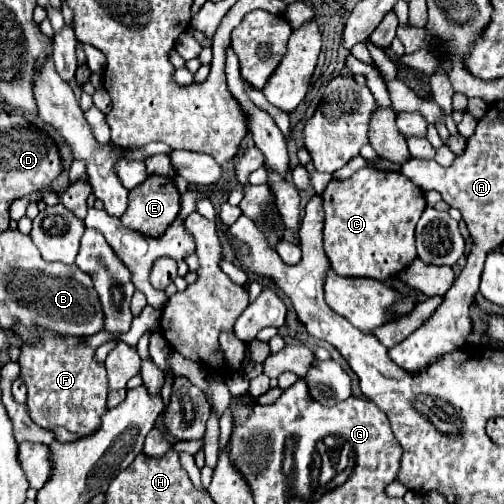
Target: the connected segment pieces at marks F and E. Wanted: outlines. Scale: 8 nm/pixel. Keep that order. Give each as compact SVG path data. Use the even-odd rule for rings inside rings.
M24 325L12 329L20 339L20 377L28 387L28 415L30 419L54 433L56 441L70 443L86 435L92 435L100 427L108 397L108 379L104 363L96 361L96 349L84 347L84 337L58 335L52 331L40 331L40 327L28 329Z
M148 175L144 183L140 183L128 193L128 207L120 221L126 227L132 227L148 237L160 237L168 229L168 225L176 219L178 211L180 211L180 193L176 189L174 179L164 175Z

